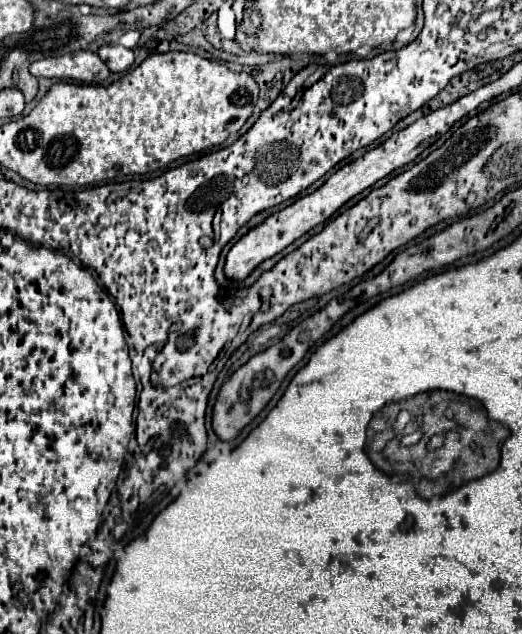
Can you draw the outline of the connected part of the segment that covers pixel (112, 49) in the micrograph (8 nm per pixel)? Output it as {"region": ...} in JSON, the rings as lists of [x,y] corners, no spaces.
{"region":[[[107,44],[99,50],[99,58],[103,58],[111,72],[125,72],[133,64],[133,50],[121,44]]]}

